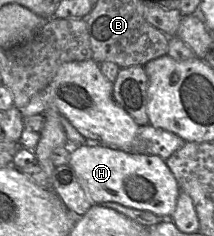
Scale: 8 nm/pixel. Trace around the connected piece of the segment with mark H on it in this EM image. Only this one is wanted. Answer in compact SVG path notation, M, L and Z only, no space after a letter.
M80 145L71 148L68 165L74 169L93 204L115 202L168 219L175 211L180 188L166 161L160 156L107 146Z

